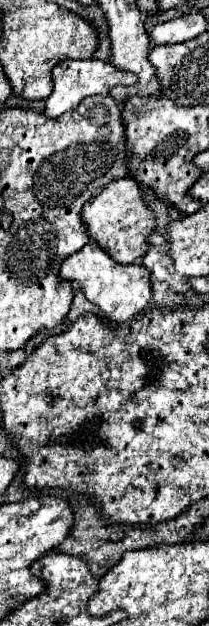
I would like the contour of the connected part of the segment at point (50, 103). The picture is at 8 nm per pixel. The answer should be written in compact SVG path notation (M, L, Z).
M67 60L67 62L61 62L55 66L53 70L53 94L47 98L47 104L45 104L45 114L49 118L57 118L61 116L63 112L67 110L73 110L79 106L79 102L87 96L93 96L93 94L109 94L109 90L113 86L131 86L135 84L137 76L127 72L127 70L119 70L115 68L115 64L111 62L103 62L103 60Z

